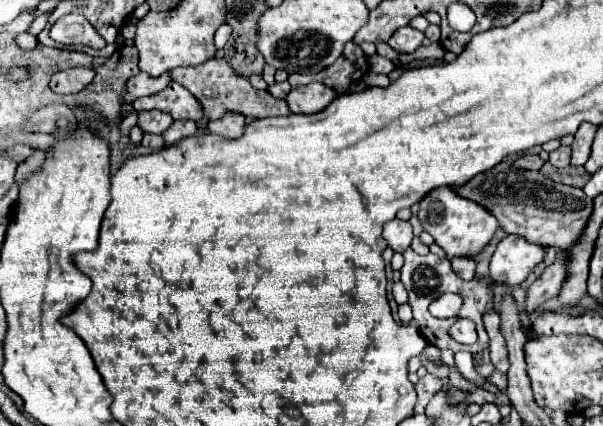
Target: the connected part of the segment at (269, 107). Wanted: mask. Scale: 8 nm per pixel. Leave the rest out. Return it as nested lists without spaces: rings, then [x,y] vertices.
[[[213,58],[207,60],[205,64],[199,66],[189,66],[189,68],[173,68],[171,80],[179,82],[185,86],[201,104],[203,114],[209,120],[217,120],[225,112],[239,112],[249,118],[267,118],[267,116],[289,116],[289,108],[285,100],[273,98],[267,90],[257,90],[249,84],[249,80],[241,74],[237,74],[225,58]]]

